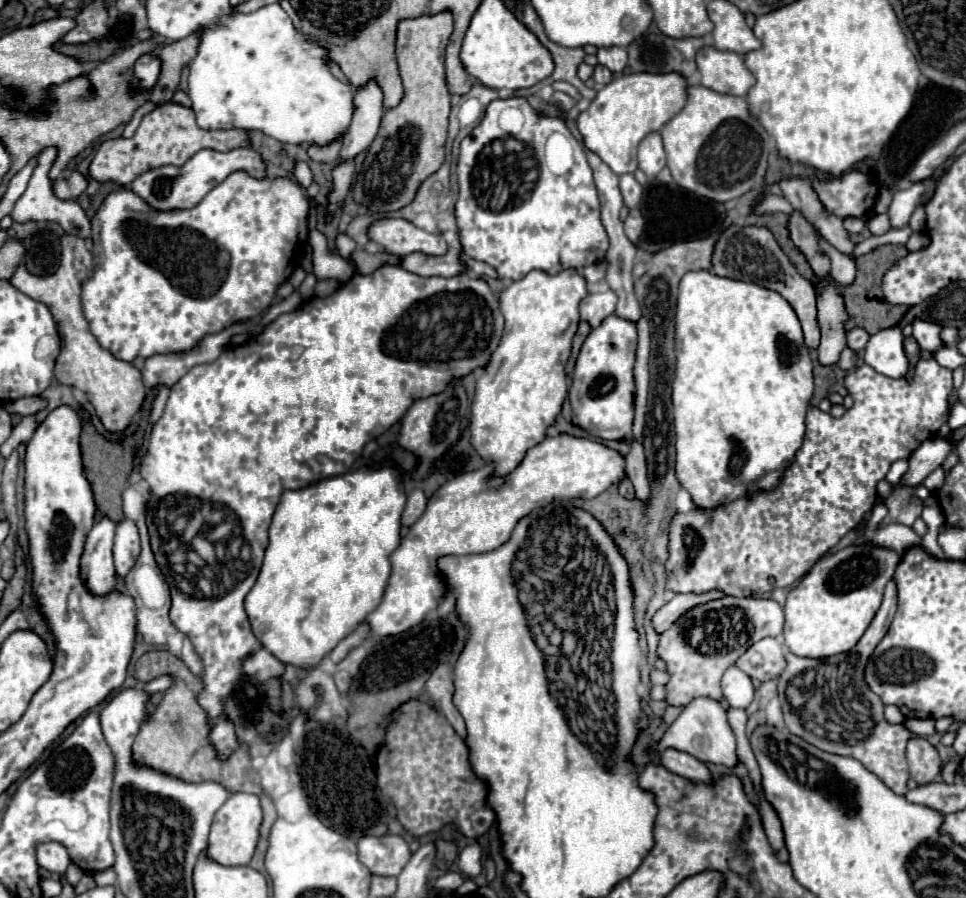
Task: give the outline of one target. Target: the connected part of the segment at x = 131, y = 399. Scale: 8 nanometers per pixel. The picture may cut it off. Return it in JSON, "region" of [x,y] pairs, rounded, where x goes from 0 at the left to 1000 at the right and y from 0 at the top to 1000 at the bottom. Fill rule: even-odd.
{"region":[[[68,261],[64,265],[64,292],[62,292],[62,301],[58,305],[54,305],[50,310],[37,310],[37,307],[29,305],[25,301],[25,296],[19,296],[19,301],[10,310],[10,314],[21,325],[31,330],[33,334],[48,339],[60,361],[60,370],[64,376],[64,390],[58,401],[56,419],[64,428],[75,428],[77,432],[85,432],[89,437],[93,450],[97,452],[101,465],[106,468],[108,477],[114,483],[124,483],[135,474],[137,463],[145,457],[149,441],[151,441],[151,432],[147,428],[145,412],[133,403],[124,403],[124,401],[116,399],[116,394],[112,394],[112,390],[108,390],[99,381],[99,376],[95,374],[95,370],[91,365],[91,359],[85,347],[83,327],[85,327],[85,314],[91,312],[93,305],[95,305],[95,281],[91,276],[91,269]]]}

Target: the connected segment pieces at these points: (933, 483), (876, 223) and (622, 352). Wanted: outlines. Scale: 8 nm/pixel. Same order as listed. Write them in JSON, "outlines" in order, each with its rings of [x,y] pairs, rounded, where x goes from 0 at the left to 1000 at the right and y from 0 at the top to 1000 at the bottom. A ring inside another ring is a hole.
{"outlines":[[[[969,521],[957,537],[954,537],[963,548],[969,548],[969,546],[973,546],[975,543],[975,539],[977,539],[977,523],[975,521]]],[[[907,238],[903,245],[899,245],[899,254],[901,254],[901,261],[903,263],[913,263],[921,256],[921,247],[919,247],[919,241],[917,238]]],[[[629,352],[615,365],[596,401],[590,450],[594,452],[594,470],[600,472],[611,486],[621,490],[646,490],[654,486],[656,465],[656,401],[658,401],[660,372],[658,361],[642,352]]]]}

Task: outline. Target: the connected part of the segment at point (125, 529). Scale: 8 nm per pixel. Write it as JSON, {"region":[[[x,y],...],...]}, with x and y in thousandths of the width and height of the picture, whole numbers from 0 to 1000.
{"region":[[[128,579],[120,584],[120,599],[118,599],[118,630],[124,644],[139,633],[145,619],[145,597],[139,581]]]}

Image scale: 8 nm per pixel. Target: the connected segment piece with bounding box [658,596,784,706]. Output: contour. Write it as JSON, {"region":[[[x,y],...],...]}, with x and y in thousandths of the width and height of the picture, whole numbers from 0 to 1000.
{"region":[[[749,664],[729,675],[716,677],[694,702],[683,708],[681,731],[689,735],[694,757],[689,762],[689,782],[710,786],[716,777],[735,775],[747,777],[745,753],[760,735],[781,715],[793,708],[807,708],[812,699],[812,677],[803,668],[791,666],[760,666]]]}

